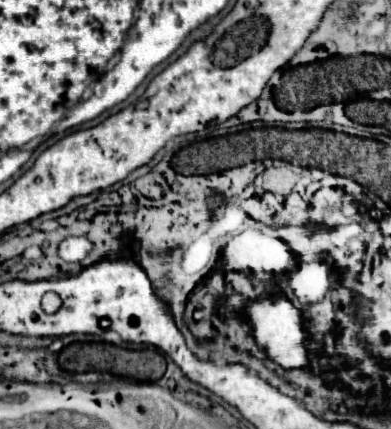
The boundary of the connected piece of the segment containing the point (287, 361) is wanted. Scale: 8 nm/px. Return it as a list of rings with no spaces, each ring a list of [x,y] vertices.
[[[256,301],[246,309],[248,317],[250,317],[250,325],[252,325],[252,335],[256,339],[256,343],[260,347],[264,347],[264,351],[268,353],[268,357],[272,361],[276,361],[280,367],[284,369],[292,369],[292,367],[306,367],[308,365],[308,355],[304,349],[304,315],[300,313],[300,309],[296,309],[292,303],[288,301],[280,301],[280,303],[272,303],[272,301]]]

